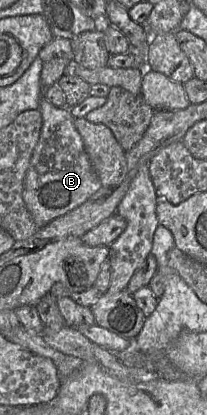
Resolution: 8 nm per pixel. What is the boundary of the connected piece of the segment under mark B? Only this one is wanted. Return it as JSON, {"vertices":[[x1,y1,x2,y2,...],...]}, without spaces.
{"vertices":[[43,89,43,97,40,101,39,109,42,114,42,129,41,129,41,133,40,133,40,138,38,140,37,145,34,148,34,151,33,151,33,154,32,154,32,157,30,160,30,165,29,165,28,170,25,175,24,186,23,186,23,199,24,199,24,202,25,202,25,205,28,209,28,211,32,215,32,218,33,218,35,224,38,226,38,228,42,228,42,227,46,226,48,223,50,223,52,220,54,220,55,218,66,214,67,212,75,209,76,207,78,207,79,205,84,203,94,193,96,193,99,189,102,188,102,184,101,184,101,182,100,182,100,180,99,180,99,178,98,178,98,176,92,166,92,163,89,159,89,156,87,155,87,153,85,151,82,137,75,127,75,122,74,122,75,118,70,113,69,108,57,107,57,106,53,105,50,101,48,101,44,97,44,89]]}

